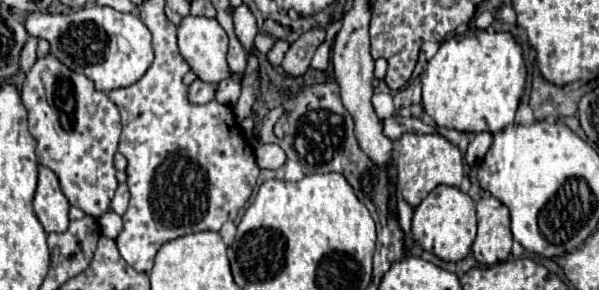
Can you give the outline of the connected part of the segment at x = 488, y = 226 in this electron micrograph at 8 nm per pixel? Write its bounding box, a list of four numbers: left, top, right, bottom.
[473,197,511,265]

